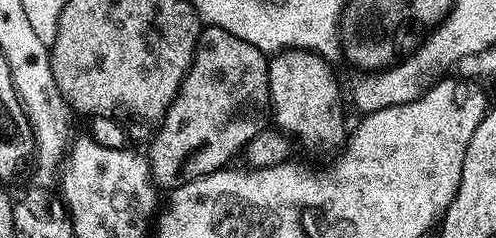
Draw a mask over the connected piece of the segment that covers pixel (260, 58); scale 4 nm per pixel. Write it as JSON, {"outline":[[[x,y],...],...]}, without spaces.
{"outline":[[[202,26],[193,64],[183,77],[173,103],[152,132],[147,158],[154,184],[161,189],[182,187],[184,183],[228,168],[232,164],[229,162],[244,152],[248,142],[270,119],[266,52],[227,33],[227,29]]]}

